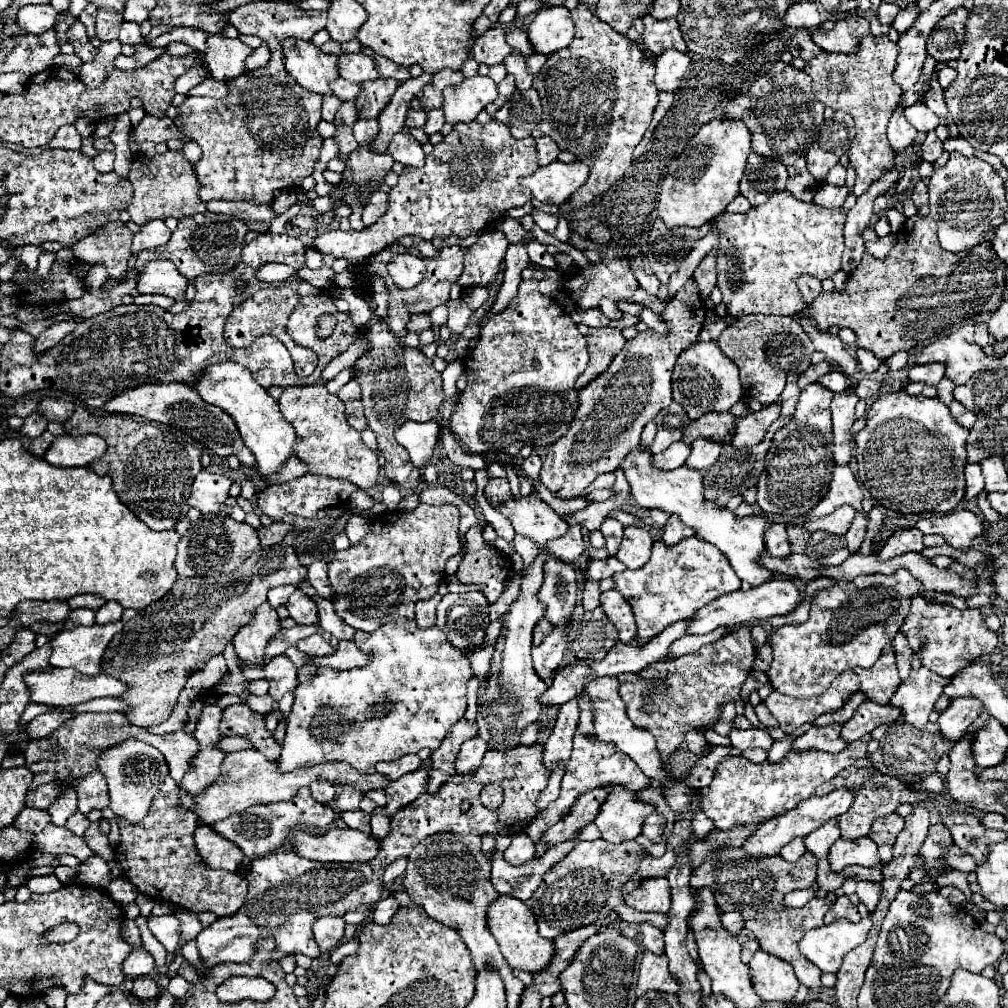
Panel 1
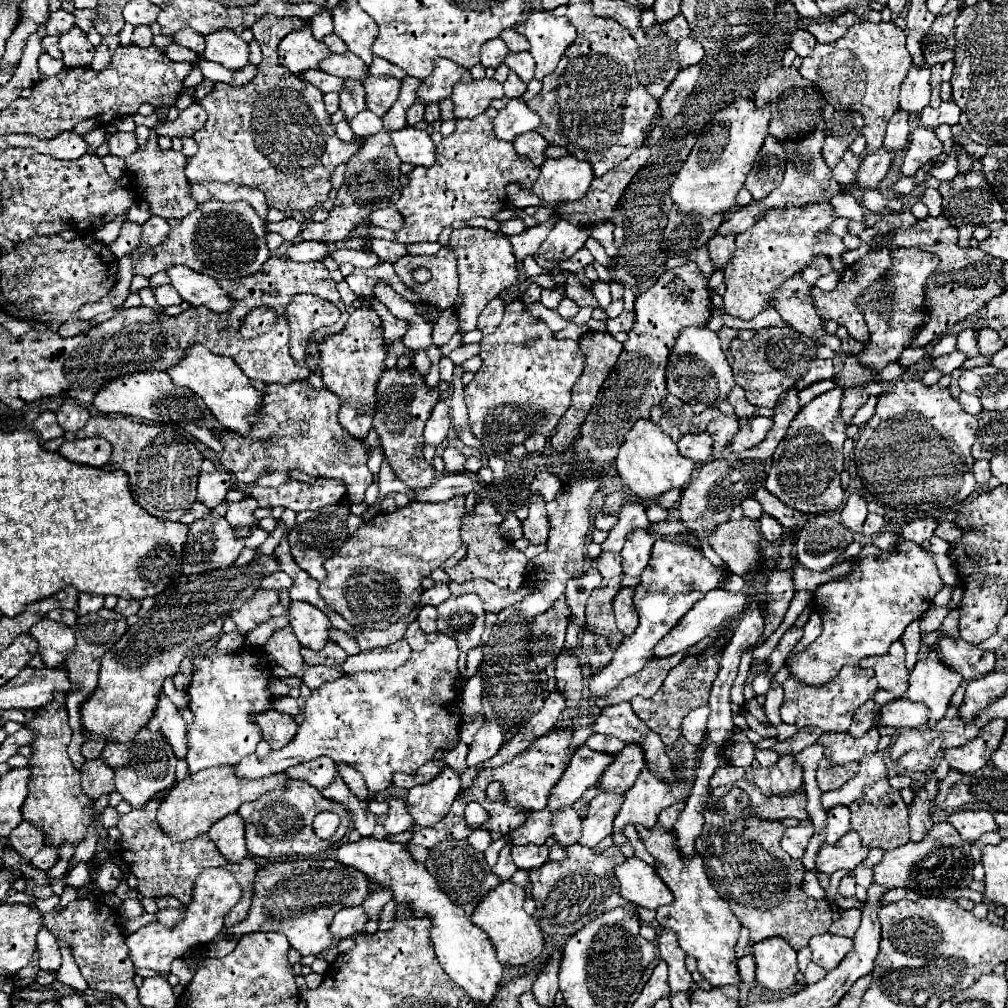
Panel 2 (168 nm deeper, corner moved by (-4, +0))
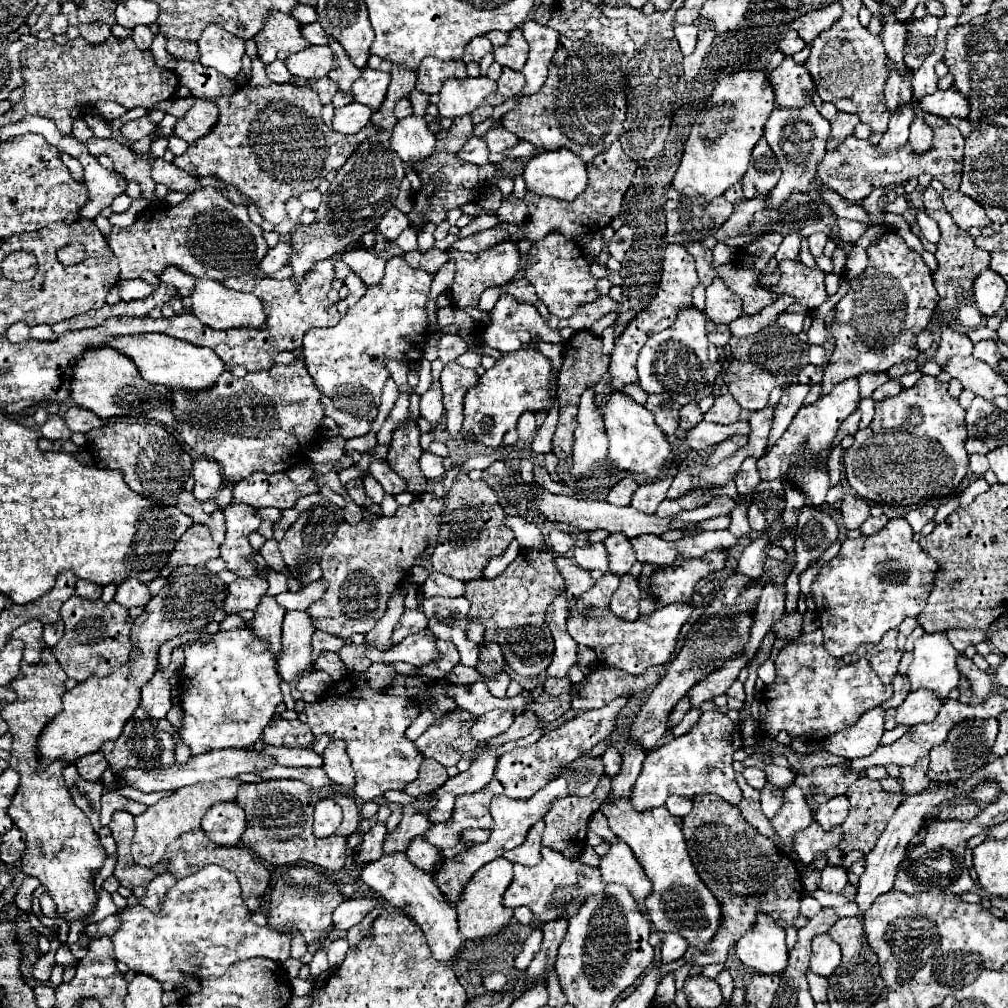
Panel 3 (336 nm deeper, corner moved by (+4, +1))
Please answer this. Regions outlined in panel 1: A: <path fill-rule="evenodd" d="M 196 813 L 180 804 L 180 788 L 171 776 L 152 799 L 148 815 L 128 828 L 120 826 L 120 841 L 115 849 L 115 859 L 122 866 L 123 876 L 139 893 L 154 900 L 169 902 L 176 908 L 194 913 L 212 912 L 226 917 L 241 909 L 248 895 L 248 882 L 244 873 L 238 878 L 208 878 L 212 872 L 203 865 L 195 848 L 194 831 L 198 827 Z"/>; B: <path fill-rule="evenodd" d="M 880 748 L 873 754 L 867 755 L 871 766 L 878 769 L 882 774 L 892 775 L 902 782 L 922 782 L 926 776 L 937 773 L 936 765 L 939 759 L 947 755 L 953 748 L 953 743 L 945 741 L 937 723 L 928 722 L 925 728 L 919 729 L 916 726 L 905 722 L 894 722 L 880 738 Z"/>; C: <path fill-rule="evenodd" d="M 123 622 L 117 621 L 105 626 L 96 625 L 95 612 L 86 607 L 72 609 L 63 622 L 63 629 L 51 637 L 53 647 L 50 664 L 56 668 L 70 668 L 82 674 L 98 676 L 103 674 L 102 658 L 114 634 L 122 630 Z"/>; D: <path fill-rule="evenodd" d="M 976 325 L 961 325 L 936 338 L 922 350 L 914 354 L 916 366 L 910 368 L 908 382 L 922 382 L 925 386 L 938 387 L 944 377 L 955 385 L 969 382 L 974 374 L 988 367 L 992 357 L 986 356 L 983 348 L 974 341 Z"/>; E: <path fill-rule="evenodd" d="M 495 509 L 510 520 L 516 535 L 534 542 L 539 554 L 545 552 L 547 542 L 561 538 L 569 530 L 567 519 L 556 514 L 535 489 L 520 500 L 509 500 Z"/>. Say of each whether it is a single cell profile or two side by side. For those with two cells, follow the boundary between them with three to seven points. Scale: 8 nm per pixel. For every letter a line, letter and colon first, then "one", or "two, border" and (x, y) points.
A: one
B: one
C: two, border (95, 625), (78, 625), (72, 629), (63, 629)
D: two, border (917, 365), (936, 361), (944, 366), (945, 376)
E: one

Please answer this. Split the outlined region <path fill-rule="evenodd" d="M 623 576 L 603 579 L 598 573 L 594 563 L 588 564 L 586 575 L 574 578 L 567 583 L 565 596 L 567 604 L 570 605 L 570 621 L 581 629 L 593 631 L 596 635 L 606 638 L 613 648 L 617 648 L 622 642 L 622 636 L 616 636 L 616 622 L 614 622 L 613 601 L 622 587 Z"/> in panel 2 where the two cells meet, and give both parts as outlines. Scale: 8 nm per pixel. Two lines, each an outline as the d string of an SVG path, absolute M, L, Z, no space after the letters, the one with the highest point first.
M590 563L586 568L586 575L571 579L567 583L565 596L567 604L570 605L570 621L581 629L584 629L586 624L586 601L590 598L594 588L597 588L602 582L602 579L594 563Z
M623 576L602 579L599 586L594 588L590 598L586 601L586 624L584 630L593 631L596 635L606 638L613 648L622 642L622 636L616 636L616 622L614 622L613 601L622 587Z

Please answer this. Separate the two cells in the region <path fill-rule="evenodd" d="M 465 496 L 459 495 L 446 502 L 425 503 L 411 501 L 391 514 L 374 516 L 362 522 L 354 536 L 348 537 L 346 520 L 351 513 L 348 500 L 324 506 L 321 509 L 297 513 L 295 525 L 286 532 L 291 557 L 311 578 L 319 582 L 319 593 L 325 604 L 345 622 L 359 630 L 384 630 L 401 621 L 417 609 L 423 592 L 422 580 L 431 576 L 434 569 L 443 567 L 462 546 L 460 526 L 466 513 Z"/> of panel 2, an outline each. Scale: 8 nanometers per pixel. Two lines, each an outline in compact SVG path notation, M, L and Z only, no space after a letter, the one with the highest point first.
M459 495L446 502L425 503L411 501L407 506L398 507L391 514L374 516L362 522L354 536L347 537L342 547L324 564L326 569L325 581L319 583L319 593L325 604L345 622L359 630L384 630L401 621L408 613L417 609L423 592L422 580L431 576L434 569L443 567L462 546L460 526L466 513L465 496Z
M348 500L324 506L318 510L299 512L294 527L286 532L291 548L291 557L294 557L294 561L302 570L319 583L325 581L326 578L326 569L324 568L326 560L342 547L343 541L346 541L348 537L346 520L350 513Z

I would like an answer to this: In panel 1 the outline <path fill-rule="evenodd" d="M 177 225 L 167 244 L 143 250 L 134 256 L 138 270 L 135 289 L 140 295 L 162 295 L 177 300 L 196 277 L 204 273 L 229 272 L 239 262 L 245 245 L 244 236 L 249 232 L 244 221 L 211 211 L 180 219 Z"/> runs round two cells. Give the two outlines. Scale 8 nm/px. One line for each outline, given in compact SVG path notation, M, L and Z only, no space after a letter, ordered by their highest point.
M221 213L196 214L194 217L180 219L176 229L171 232L167 244L157 248L143 250L134 256L137 272L152 260L168 260L174 264L180 274L194 282L195 278L204 273L224 273L234 269L239 262L246 233L249 232L244 221Z
M152 260L146 263L136 281L135 289L140 295L162 295L175 300L185 294L190 282L168 260Z

